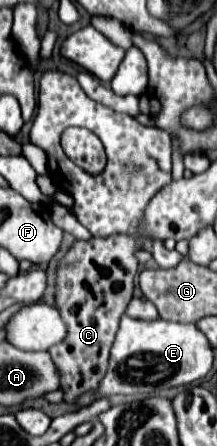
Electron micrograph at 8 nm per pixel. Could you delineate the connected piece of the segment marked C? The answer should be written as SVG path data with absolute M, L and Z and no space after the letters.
M92 237L92 241L76 241L74 247L60 261L56 303L62 313L62 319L68 325L68 335L66 335L66 341L50 347L50 355L54 357L54 363L58 365L62 373L62 389L64 389L66 403L74 403L82 393L98 389L98 383L102 381L106 373L110 345L114 343L120 317L132 299L134 277L138 275L138 261L134 259L136 251L138 251L138 245L134 245L130 237L110 237L106 241Z

